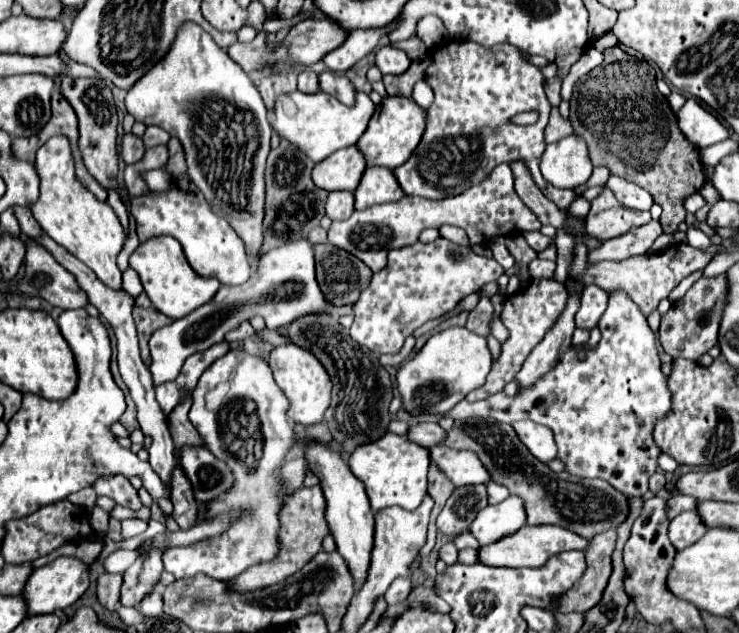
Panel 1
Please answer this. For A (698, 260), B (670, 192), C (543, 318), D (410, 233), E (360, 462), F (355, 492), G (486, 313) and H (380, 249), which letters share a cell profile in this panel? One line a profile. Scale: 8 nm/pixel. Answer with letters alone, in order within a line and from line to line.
A
B
C
D H
E
F
G

